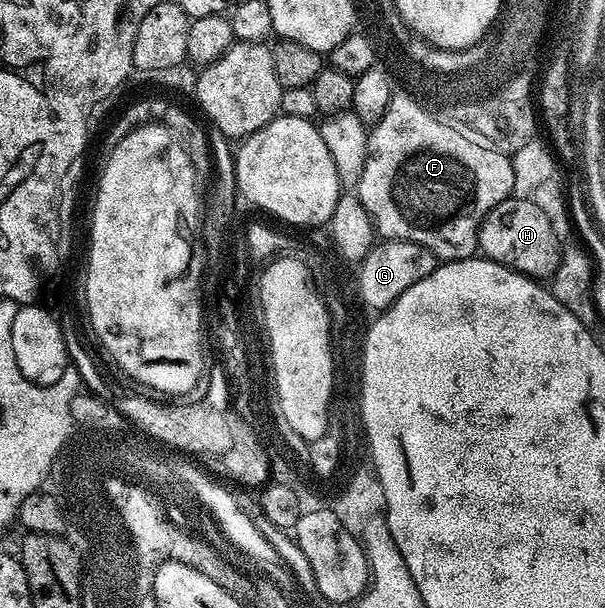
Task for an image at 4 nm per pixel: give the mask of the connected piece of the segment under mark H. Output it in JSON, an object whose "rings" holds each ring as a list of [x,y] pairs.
{"rings":[[[511,197],[496,205],[484,217],[477,245],[481,255],[492,262],[502,263],[520,274],[542,280],[551,277],[560,263],[560,240],[554,227],[553,221],[533,199]]]}

